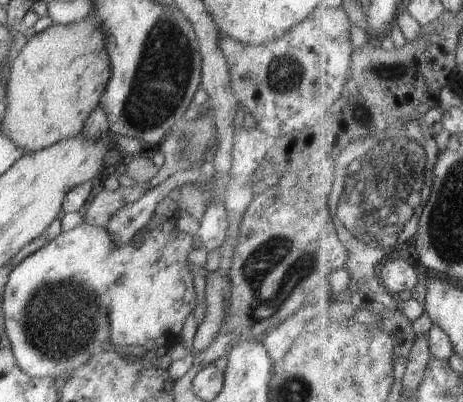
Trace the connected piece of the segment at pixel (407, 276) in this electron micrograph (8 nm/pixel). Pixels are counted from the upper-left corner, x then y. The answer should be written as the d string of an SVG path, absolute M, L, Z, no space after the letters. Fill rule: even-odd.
M395 256L381 268L381 280L387 289L394 295L399 295L404 290L412 290L422 277L416 272L414 265L408 264L404 258Z

